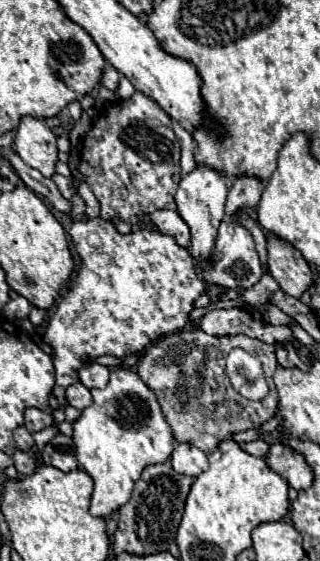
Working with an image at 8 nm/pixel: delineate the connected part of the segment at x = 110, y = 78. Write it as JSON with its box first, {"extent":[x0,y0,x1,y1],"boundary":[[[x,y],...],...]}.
{"extent":[101,64,119,90],"boundary":[[[107,64],[103,70],[103,76],[101,76],[101,86],[109,88],[109,90],[117,90],[117,84],[119,84],[119,72]]]}

